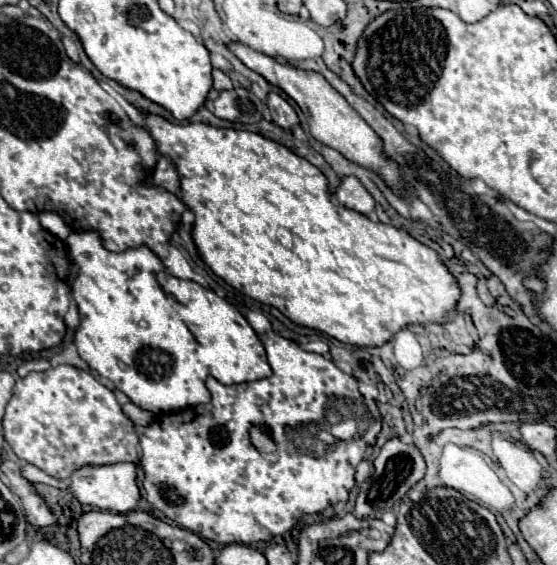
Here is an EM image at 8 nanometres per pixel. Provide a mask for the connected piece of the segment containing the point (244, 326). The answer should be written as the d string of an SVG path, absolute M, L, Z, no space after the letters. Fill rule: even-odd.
M72 232L66 240L68 244L68 252L70 252L70 258L74 260L74 264L80 268L80 276L76 278L74 282L74 288L72 288L72 296L76 300L76 306L78 306L78 312L80 312L80 326L76 330L76 338L74 338L74 344L78 348L78 354L82 360L88 362L88 366L92 370L96 370L100 376L104 378L110 378L116 388L120 392L124 392L136 406L140 406L142 410L150 410L154 414L164 414L164 412L172 412L172 410L184 410L184 408L190 408L190 406L198 406L198 404L208 404L210 402L210 392L206 390L204 382L208 376L214 376L216 380L220 380L220 384L242 384L242 382L252 382L252 380L260 380L260 378L268 378L272 376L272 368L266 360L266 350L262 346L262 342L258 340L256 332L252 330L252 326L246 322L246 318L230 304L226 302L224 298L216 296L212 290L200 286L198 282L192 282L192 280L180 280L172 274L168 274L164 270L164 266L160 264L160 258L156 254L152 254L146 246L140 246L140 248L130 248L130 250L124 250L120 254L116 252L108 252L102 244L100 244L100 236L98 232Z

